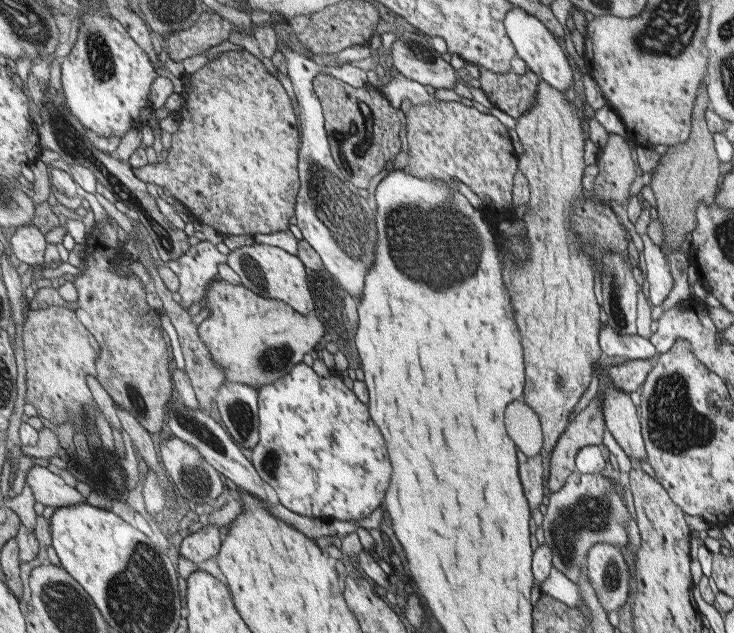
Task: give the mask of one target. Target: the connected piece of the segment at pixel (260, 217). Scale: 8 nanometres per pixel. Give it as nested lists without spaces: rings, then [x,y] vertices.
[[[237,49],[236,51],[226,51],[220,53],[212,60],[206,63],[197,72],[191,74],[191,78],[187,83],[189,92],[185,96],[185,106],[180,108],[181,114],[176,113],[175,117],[178,122],[177,131],[171,134],[171,145],[167,149],[167,157],[162,161],[153,164],[146,164],[143,167],[132,167],[135,178],[143,183],[151,183],[158,187],[169,190],[170,196],[179,200],[191,214],[195,214],[195,218],[199,218],[203,224],[211,226],[217,230],[222,236],[227,234],[249,234],[253,236],[255,233],[275,233],[287,230],[289,218],[294,215],[297,188],[299,188],[299,180],[297,180],[297,146],[299,146],[299,132],[297,132],[297,119],[289,96],[283,92],[281,84],[271,76],[256,57],[251,56],[245,49]]]

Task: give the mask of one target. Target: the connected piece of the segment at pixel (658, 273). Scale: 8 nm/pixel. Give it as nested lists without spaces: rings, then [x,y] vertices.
[[[646,234],[640,235],[639,237],[642,240],[642,254],[643,260],[645,260],[645,282],[643,282],[643,278],[641,278],[641,283],[644,286],[647,302],[651,305],[659,306],[669,294],[673,283],[668,262],[665,260],[664,254],[660,251],[660,247],[655,245]]]

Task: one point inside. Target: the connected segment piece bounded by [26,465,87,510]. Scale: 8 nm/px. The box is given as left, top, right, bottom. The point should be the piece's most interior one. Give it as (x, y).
(50, 489)

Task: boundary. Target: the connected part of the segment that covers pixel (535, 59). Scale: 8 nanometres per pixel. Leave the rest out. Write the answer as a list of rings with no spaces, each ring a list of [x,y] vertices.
[[[513,7],[508,10],[507,16],[504,17],[504,30],[508,32],[509,38],[512,39],[513,46],[516,47],[517,56],[526,64],[526,69],[534,72],[541,80],[549,83],[549,86],[562,90],[569,86],[571,82],[571,66],[567,64],[567,58],[561,50],[561,46],[555,42],[552,32],[540,21],[530,15],[528,11],[522,8]]]

